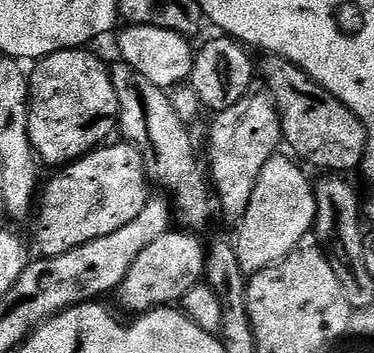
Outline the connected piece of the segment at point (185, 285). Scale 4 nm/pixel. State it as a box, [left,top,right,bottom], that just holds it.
[115,229,207,313]

